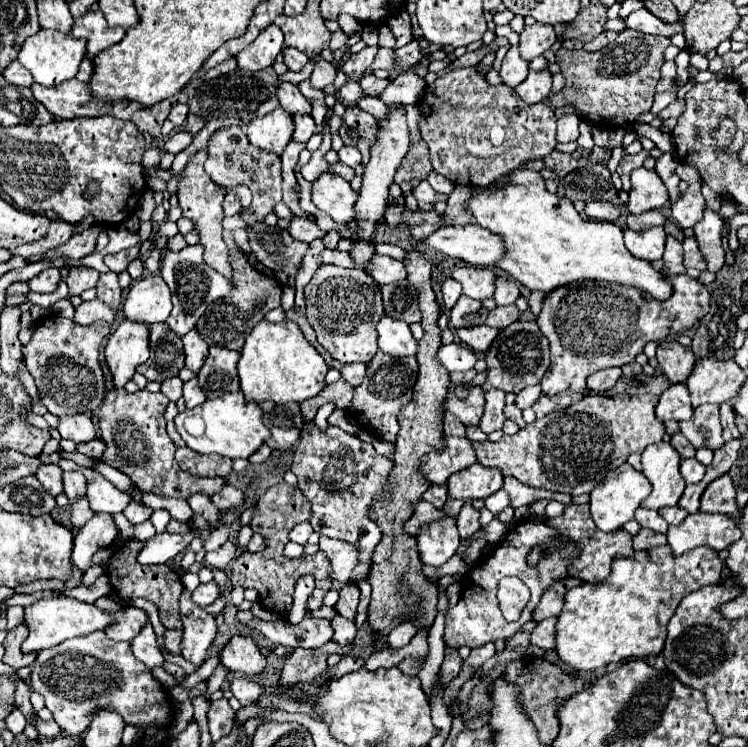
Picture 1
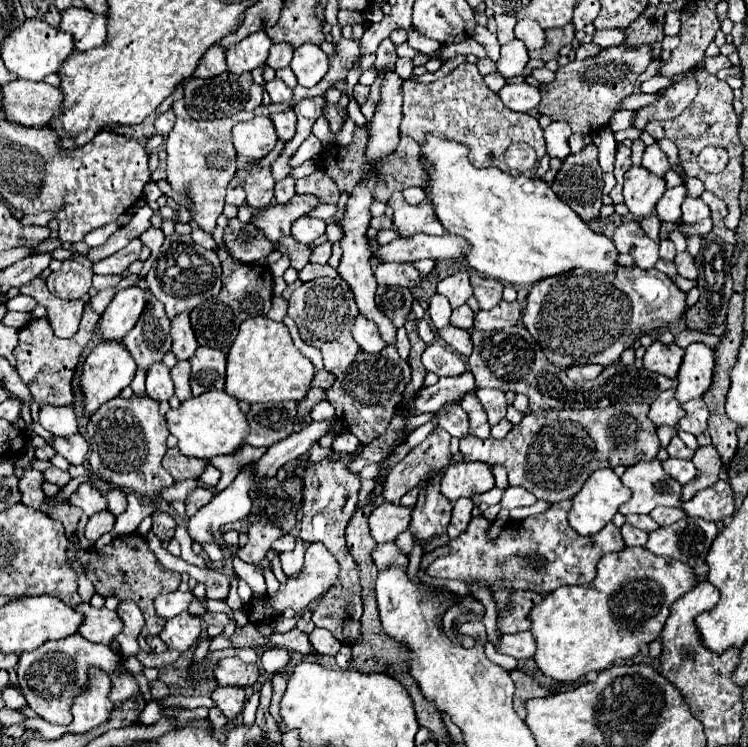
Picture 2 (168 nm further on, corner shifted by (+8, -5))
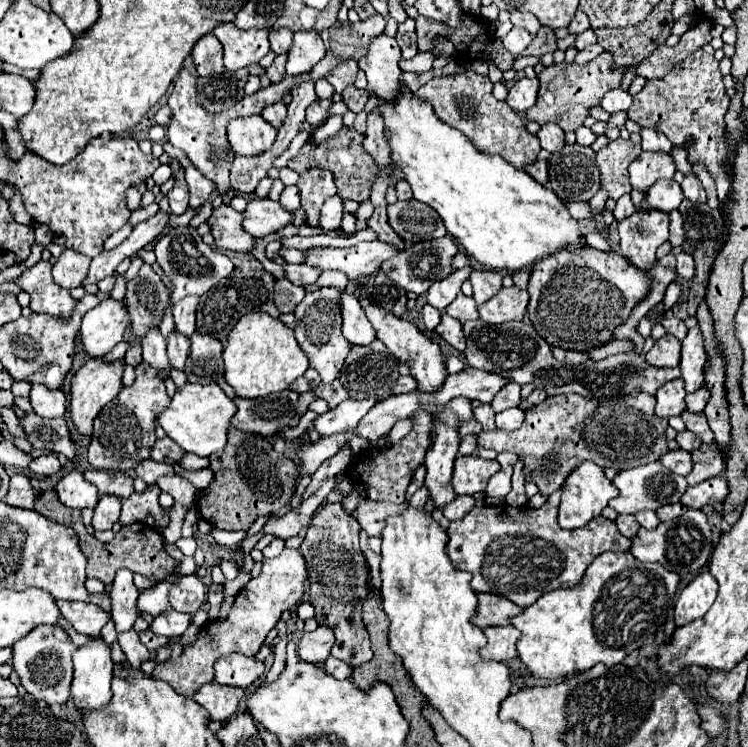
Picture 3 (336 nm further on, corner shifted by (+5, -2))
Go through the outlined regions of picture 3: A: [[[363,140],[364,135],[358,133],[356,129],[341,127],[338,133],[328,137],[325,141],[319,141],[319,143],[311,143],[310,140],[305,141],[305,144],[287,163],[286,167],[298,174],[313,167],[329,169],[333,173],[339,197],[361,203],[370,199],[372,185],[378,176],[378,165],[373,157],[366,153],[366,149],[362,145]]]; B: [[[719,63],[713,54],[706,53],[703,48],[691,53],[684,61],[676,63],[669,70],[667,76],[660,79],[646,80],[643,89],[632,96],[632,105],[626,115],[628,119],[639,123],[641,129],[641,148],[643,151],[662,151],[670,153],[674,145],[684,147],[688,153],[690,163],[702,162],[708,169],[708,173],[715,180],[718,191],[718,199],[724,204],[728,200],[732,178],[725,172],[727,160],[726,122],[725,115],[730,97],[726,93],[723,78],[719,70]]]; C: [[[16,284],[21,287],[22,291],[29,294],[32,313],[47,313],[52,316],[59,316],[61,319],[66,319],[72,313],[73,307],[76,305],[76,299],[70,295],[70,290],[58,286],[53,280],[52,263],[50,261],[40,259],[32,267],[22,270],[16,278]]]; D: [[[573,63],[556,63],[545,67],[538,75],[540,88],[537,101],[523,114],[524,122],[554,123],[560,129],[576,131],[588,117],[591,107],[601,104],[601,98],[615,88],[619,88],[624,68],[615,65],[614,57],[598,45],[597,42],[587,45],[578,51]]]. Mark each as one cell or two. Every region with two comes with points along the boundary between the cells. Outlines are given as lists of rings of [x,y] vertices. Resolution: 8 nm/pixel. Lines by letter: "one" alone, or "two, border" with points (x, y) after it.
A: one
B: two, border (642, 127), (646, 126), (658, 130), (673, 145)
C: one
D: two, border (603, 49), (584, 64), (574, 63)

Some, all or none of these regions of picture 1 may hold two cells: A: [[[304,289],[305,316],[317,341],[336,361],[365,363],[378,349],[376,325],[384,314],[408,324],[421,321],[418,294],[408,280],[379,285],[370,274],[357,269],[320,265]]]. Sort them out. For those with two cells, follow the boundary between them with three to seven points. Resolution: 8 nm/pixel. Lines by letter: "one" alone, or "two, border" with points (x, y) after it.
A: two, border (379, 285), (381, 303), (385, 313)

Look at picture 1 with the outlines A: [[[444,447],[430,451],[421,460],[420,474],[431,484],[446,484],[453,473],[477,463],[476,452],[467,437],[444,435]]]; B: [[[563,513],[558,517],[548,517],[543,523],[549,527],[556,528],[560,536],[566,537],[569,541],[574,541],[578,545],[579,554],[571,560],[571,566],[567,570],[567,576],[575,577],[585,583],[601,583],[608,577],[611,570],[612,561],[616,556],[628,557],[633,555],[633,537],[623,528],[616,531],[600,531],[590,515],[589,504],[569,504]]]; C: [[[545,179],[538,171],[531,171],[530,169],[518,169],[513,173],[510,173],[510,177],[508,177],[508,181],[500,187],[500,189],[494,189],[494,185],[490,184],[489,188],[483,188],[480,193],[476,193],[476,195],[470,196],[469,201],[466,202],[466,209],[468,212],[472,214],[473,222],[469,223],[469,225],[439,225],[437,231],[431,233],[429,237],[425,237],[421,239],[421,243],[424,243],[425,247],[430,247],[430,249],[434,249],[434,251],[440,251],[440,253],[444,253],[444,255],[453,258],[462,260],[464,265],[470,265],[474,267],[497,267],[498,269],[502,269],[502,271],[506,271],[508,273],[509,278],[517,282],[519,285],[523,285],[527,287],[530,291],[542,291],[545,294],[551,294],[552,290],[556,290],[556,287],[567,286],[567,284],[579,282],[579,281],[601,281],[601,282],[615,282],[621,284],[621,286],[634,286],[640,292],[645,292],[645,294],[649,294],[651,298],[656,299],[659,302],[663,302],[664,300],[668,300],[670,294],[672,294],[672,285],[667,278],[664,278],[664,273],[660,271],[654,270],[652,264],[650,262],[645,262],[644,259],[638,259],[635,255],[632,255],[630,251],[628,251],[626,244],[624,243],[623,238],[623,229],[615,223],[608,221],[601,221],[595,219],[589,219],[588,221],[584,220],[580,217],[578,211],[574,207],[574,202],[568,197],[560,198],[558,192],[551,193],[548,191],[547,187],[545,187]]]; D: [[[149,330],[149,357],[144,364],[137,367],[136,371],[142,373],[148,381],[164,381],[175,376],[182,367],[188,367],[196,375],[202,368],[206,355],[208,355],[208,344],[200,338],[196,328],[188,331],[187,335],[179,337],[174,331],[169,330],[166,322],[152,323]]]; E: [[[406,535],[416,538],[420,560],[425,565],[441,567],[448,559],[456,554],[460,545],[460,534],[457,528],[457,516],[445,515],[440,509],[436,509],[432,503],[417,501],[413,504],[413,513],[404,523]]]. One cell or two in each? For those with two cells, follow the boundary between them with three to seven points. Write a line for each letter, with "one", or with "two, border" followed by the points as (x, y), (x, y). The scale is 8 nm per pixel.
A: one
B: one
C: two, border (473, 222), (475, 221), (493, 232), (502, 241), (505, 251), (495, 265)
D: two, border (181, 337), (183, 351), (185, 365)
E: two, border (443, 516), (435, 521), (426, 522), (416, 531), (415, 536)

